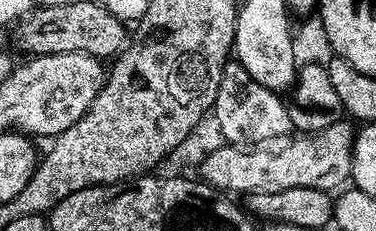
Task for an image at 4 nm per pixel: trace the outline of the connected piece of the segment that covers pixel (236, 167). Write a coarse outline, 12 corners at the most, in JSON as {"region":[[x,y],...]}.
{"region":[[352,127],[221,146],[199,176],[225,194],[332,193],[352,177]]}

